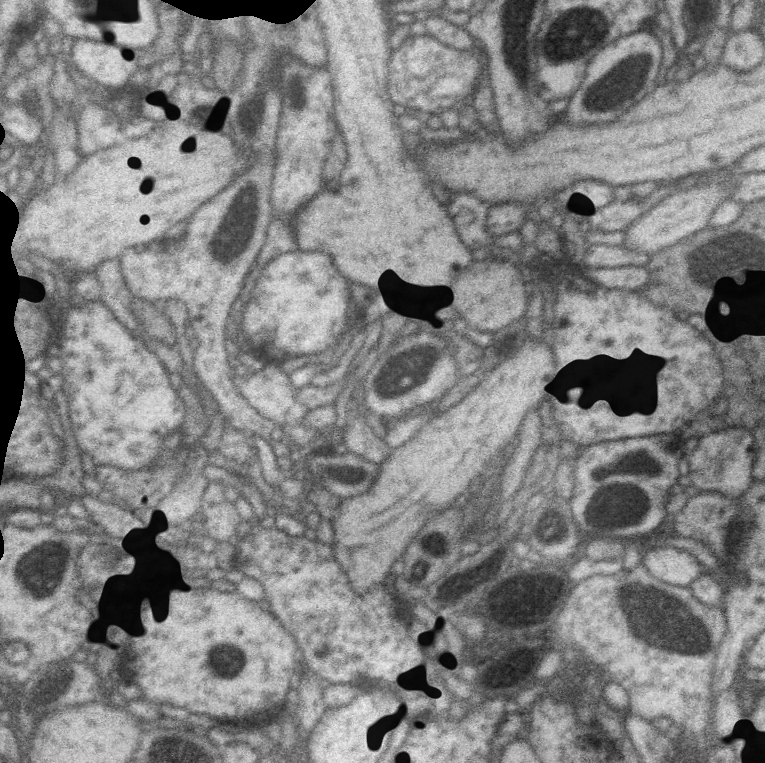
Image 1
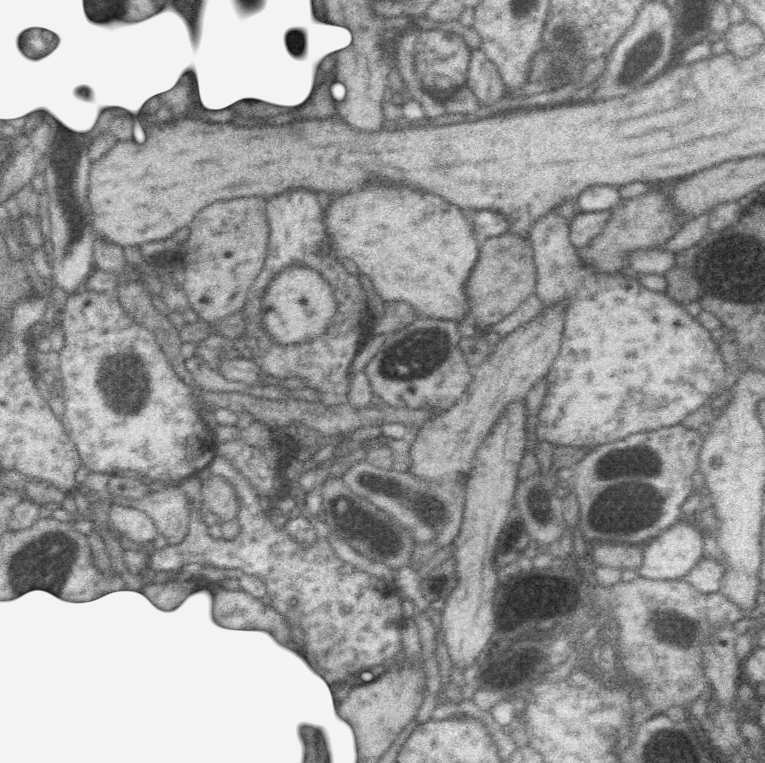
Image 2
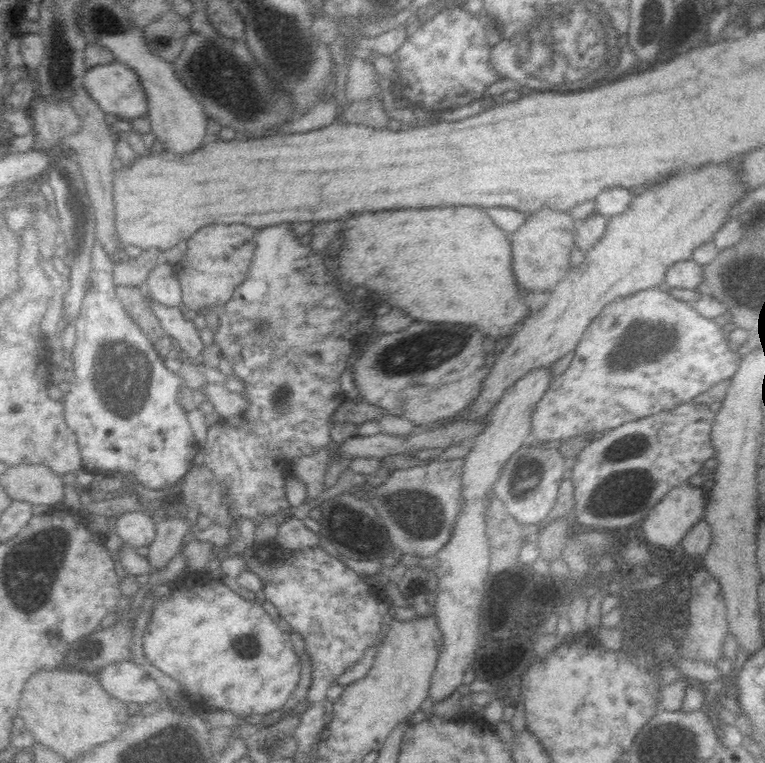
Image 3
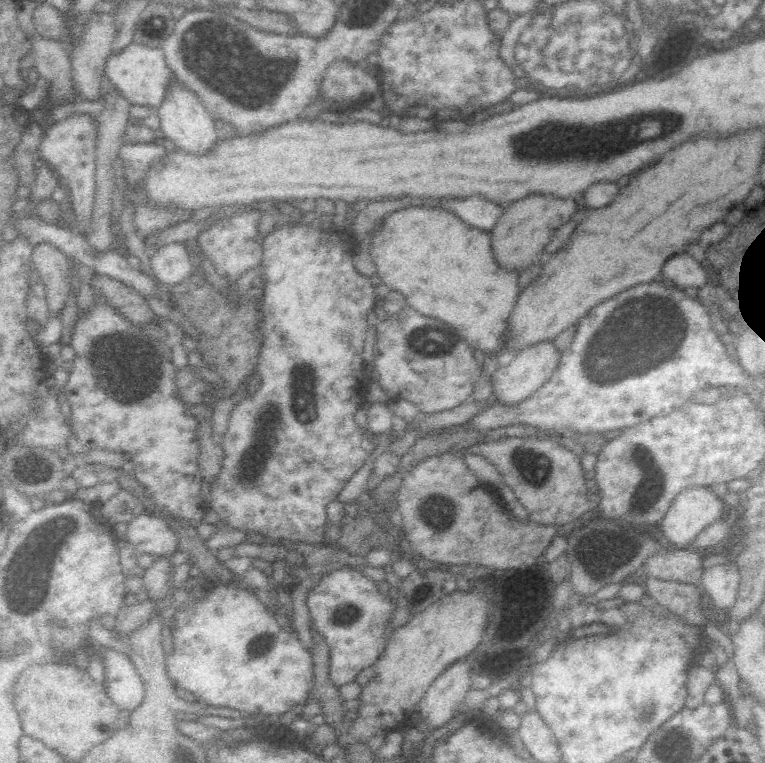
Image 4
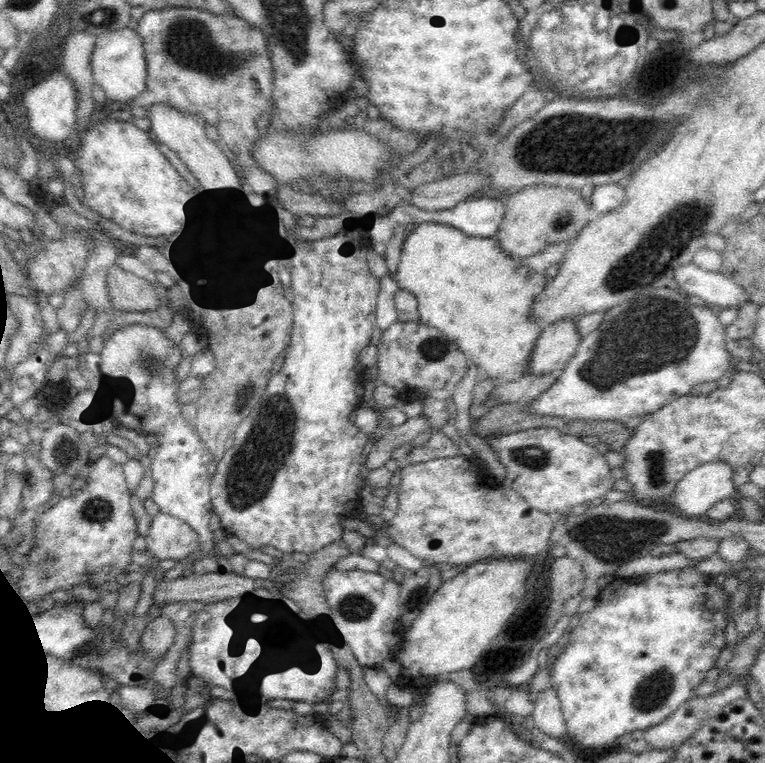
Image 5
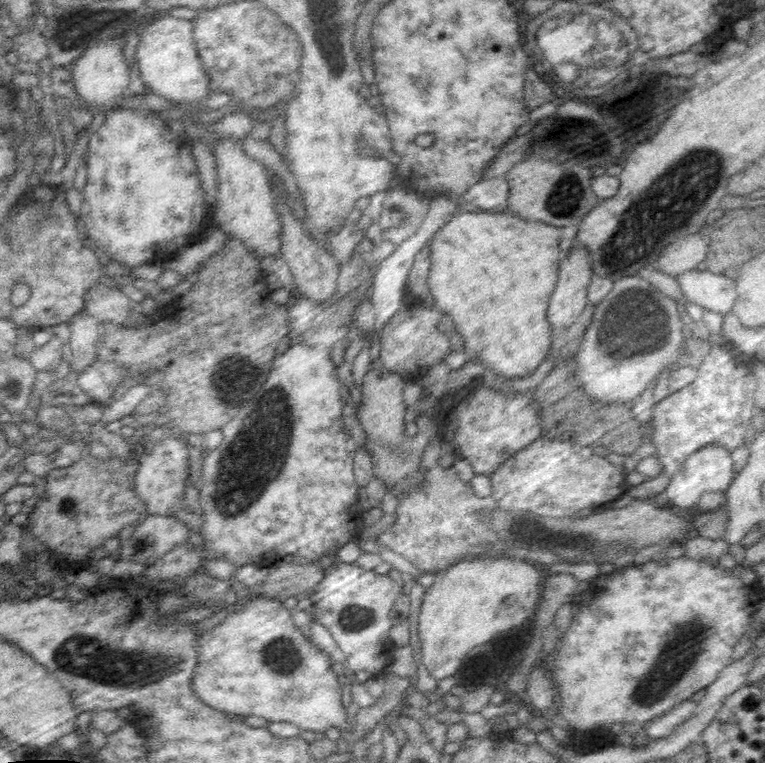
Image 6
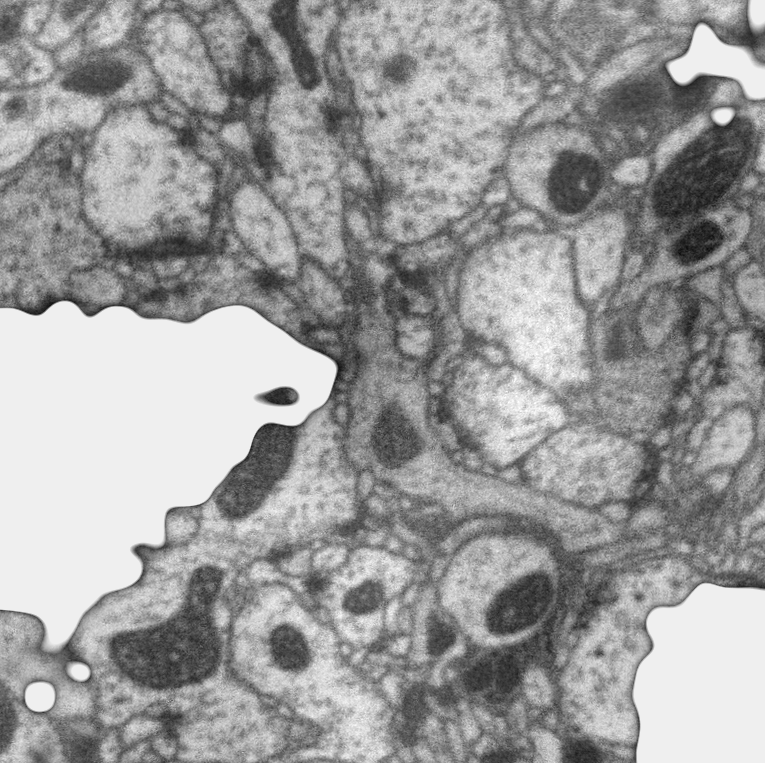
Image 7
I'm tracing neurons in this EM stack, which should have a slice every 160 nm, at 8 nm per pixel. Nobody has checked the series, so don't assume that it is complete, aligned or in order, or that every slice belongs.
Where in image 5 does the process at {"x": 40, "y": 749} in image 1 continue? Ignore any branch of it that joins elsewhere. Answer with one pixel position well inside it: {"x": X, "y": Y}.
{"x": 60, "y": 702}

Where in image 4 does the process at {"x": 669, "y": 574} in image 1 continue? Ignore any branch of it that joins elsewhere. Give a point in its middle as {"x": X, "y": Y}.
{"x": 696, "y": 508}

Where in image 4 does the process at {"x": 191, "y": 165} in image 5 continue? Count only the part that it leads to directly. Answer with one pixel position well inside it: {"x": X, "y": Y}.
{"x": 183, "y": 118}

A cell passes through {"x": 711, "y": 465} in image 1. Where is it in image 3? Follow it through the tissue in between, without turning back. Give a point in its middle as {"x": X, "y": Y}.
{"x": 737, "y": 433}

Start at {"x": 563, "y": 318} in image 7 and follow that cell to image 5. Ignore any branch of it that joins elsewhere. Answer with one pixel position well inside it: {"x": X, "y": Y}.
{"x": 471, "y": 290}

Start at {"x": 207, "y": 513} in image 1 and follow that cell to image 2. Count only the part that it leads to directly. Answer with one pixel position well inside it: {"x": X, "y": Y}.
{"x": 220, "y": 497}

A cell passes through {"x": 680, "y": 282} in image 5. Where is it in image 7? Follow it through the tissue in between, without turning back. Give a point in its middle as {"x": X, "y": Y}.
{"x": 751, "y": 286}

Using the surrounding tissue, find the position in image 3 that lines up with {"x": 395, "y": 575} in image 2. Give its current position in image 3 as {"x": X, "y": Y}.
{"x": 382, "y": 574}

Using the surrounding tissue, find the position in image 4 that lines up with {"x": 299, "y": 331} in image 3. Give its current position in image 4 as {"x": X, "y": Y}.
{"x": 325, "y": 314}

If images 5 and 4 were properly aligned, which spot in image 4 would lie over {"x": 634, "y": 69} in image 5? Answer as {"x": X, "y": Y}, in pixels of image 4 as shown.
{"x": 635, "y": 67}

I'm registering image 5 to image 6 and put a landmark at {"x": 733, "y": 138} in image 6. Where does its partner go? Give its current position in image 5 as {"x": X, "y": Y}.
{"x": 743, "y": 138}

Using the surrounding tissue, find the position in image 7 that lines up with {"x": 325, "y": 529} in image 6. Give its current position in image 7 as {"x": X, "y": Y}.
{"x": 332, "y": 523}

